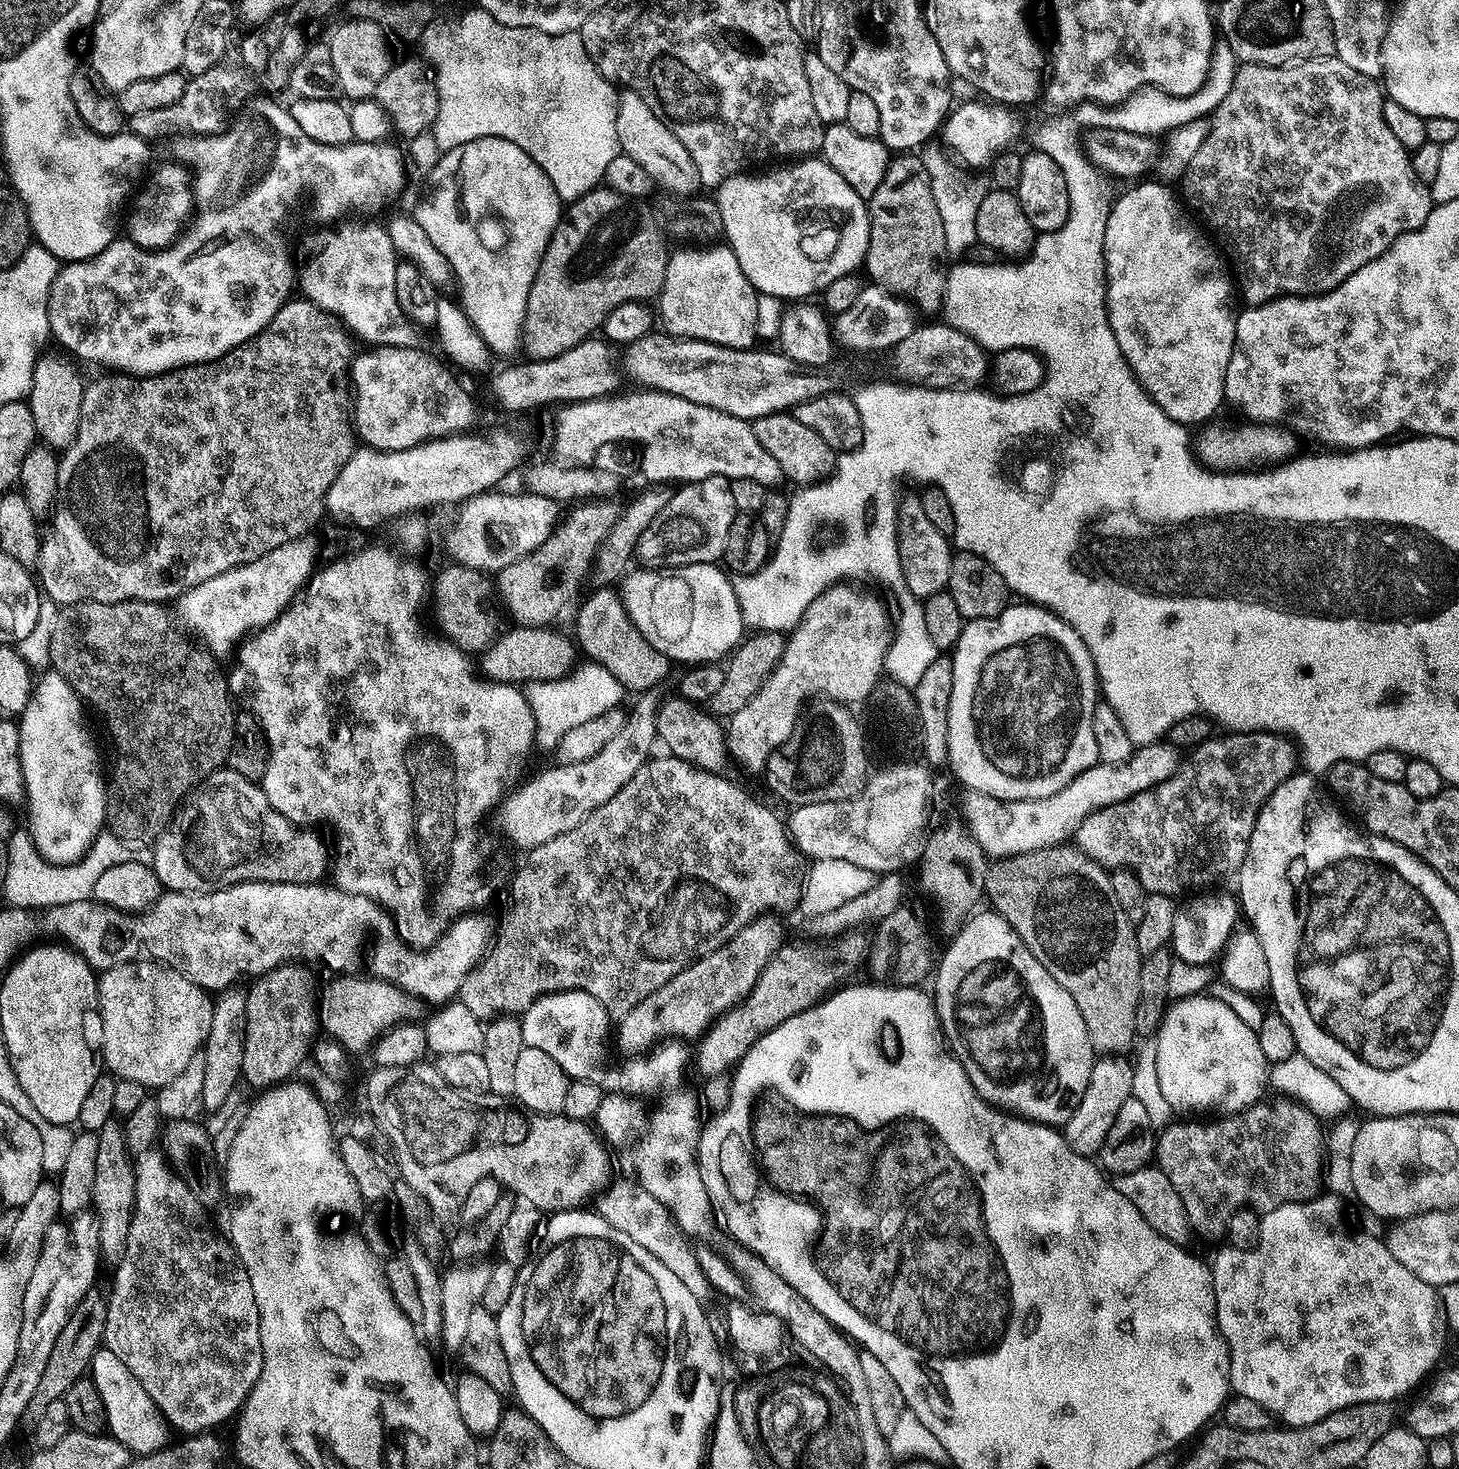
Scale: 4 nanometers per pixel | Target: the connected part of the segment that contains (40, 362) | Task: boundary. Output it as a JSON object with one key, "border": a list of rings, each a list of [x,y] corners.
{"border":[[[37,355],[36,364],[32,367],[32,385],[28,390],[26,403],[34,414],[37,437],[47,447],[63,450],[68,447],[78,428],[78,418],[82,410],[82,394],[86,384],[85,381],[80,381],[75,368],[77,365],[71,359],[63,355],[60,355],[61,357],[44,355]]]}

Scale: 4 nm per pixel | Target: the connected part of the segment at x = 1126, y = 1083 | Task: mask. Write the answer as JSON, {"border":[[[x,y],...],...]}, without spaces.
{"border":[[[1104,1054],[1093,1063],[1090,1078],[1086,1086],[1086,1094],[1082,1094],[1082,1102],[1078,1102],[1078,1110],[1070,1114],[1070,1118],[1062,1126],[1064,1141],[1078,1154],[1089,1158],[1099,1157],[1102,1142],[1106,1142],[1106,1134],[1114,1122],[1122,1102],[1132,1099],[1134,1086],[1133,1061],[1127,1060],[1124,1054]]]}

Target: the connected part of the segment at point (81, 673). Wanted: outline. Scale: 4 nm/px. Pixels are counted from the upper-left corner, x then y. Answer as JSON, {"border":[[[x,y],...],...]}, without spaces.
{"border":[[[123,600],[117,604],[94,604],[91,602],[73,604],[65,607],[57,615],[54,634],[50,634],[48,659],[51,671],[62,674],[62,678],[66,678],[66,682],[75,690],[81,701],[87,707],[89,704],[100,715],[100,720],[104,723],[105,730],[108,731],[108,740],[112,743],[112,769],[109,772],[107,769],[106,772],[104,822],[107,831],[128,846],[137,846],[136,844],[155,845],[161,834],[167,830],[173,816],[176,815],[176,809],[184,803],[185,796],[193,788],[198,787],[212,772],[219,772],[225,767],[228,751],[232,749],[234,743],[234,731],[232,732],[230,728],[233,701],[230,699],[225,673],[222,668],[220,672],[219,666],[216,665],[217,657],[207,647],[197,643],[179,623],[176,625],[172,621],[171,614],[164,608],[167,607],[155,600]]]}

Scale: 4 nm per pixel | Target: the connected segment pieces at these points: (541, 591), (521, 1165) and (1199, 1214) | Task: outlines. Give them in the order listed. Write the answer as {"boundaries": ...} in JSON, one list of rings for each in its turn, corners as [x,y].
{"boundaries":[[[[588,498],[573,508],[576,509],[569,524],[557,523],[542,546],[538,546],[529,556],[518,558],[495,577],[499,599],[502,604],[504,599],[505,606],[519,627],[546,628],[555,625],[564,607],[571,600],[581,599],[585,591],[584,583],[592,572],[592,563],[598,560],[598,553],[622,511],[621,505],[616,505],[612,498]]],[[[563,1114],[533,1121],[524,1136],[512,1134],[504,1139],[504,1146],[512,1146],[508,1148],[512,1164],[502,1172],[502,1186],[509,1193],[534,1205],[541,1213],[551,1214],[579,1209],[586,1196],[594,1196],[608,1187],[613,1176],[606,1150],[585,1121],[571,1120]]],[[[1276,1098],[1273,1104],[1261,1102],[1253,1104],[1251,1108],[1247,1108],[1245,1112],[1227,1118],[1216,1118],[1213,1124],[1179,1124],[1173,1122],[1159,1135],[1156,1144],[1155,1163],[1166,1174],[1166,1178],[1170,1178],[1174,1190],[1178,1190],[1178,1198],[1182,1198],[1182,1206],[1186,1210],[1186,1218],[1188,1219],[1189,1229],[1193,1233],[1196,1232],[1204,1240],[1216,1240],[1225,1235],[1228,1231],[1228,1220],[1239,1208],[1250,1208],[1254,1212],[1261,1214],[1270,1210],[1278,1210],[1278,1206],[1286,1206],[1287,1204],[1300,1204],[1304,1200],[1313,1200],[1314,1197],[1321,1195],[1322,1192],[1322,1173],[1326,1168],[1326,1142],[1320,1127],[1321,1121],[1311,1112],[1306,1110],[1300,1104],[1297,1104],[1287,1098]]]]}

